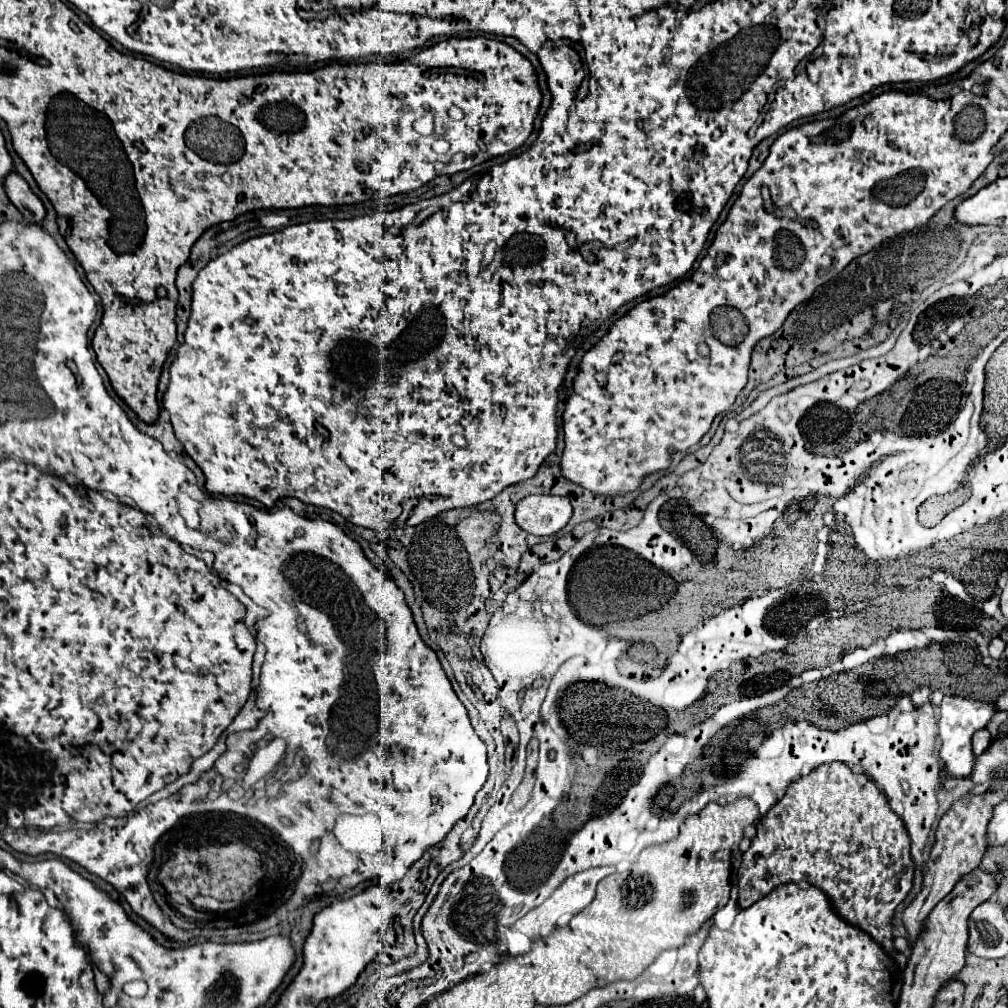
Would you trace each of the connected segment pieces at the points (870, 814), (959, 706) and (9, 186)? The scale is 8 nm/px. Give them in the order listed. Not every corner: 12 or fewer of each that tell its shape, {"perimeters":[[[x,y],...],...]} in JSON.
{"perimeters":[[[844,763],[790,783],[738,869],[746,909],[808,881],[898,965],[910,837]],[[942,699],[940,759],[946,773],[968,777],[972,735],[996,713],[994,703]],[[12,171],[6,193],[18,211],[36,223],[44,219],[44,205],[28,183]]]}

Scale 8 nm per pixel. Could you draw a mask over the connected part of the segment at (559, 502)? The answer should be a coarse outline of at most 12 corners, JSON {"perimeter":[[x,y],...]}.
{"perimeter":[[530,495],[516,504],[520,529],[540,537],[570,521],[568,497]]}

